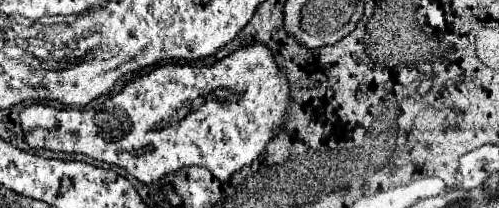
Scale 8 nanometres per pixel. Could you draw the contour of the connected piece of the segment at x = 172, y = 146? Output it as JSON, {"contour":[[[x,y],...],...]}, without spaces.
{"contour":[[[251,45],[251,47],[237,49],[235,53],[231,53],[229,57],[225,57],[223,61],[219,61],[219,63],[215,63],[211,67],[205,67],[205,65],[163,65],[163,67],[157,67],[149,75],[133,79],[131,83],[127,83],[123,87],[121,93],[113,95],[111,99],[107,99],[105,103],[101,103],[101,105],[97,105],[93,109],[85,109],[85,111],[79,111],[79,109],[61,109],[59,111],[59,109],[47,107],[47,105],[29,105],[29,107],[21,109],[19,119],[21,119],[21,129],[23,129],[25,143],[29,147],[33,147],[33,149],[63,151],[63,153],[83,153],[83,155],[89,155],[91,159],[123,167],[129,175],[133,175],[137,181],[147,183],[147,185],[153,183],[153,181],[159,181],[167,173],[173,173],[173,171],[177,171],[181,167],[191,167],[191,165],[207,167],[219,181],[227,181],[235,171],[239,171],[245,165],[249,165],[251,161],[255,161],[265,151],[267,143],[275,137],[275,131],[283,123],[283,115],[285,115],[285,109],[287,109],[287,97],[289,97],[287,79],[277,69],[277,65],[273,63],[273,55],[269,55],[269,49],[265,45]]]}

